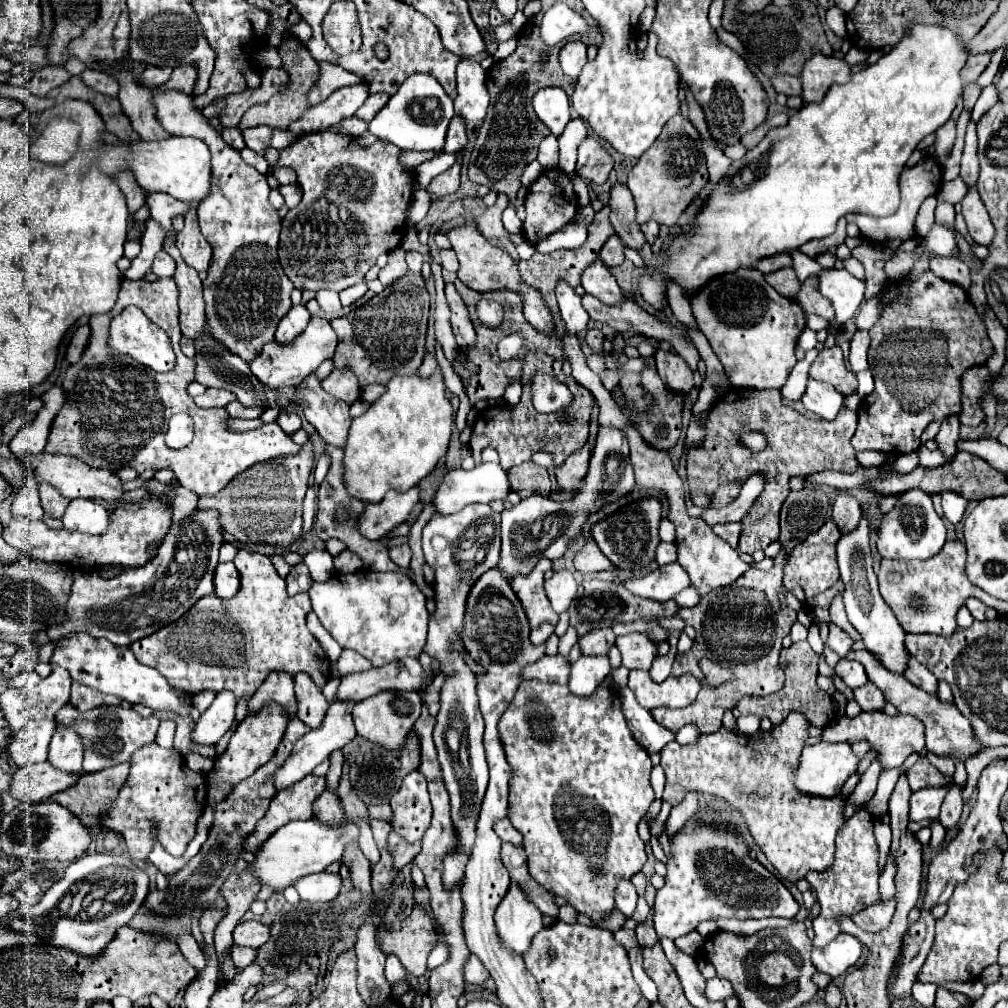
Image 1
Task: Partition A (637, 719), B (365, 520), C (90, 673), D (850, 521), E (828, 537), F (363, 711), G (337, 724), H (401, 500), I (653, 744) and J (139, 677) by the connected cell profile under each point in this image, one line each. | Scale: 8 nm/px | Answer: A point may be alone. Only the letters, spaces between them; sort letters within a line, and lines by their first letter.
A I
B H
C J
D
E
F
G

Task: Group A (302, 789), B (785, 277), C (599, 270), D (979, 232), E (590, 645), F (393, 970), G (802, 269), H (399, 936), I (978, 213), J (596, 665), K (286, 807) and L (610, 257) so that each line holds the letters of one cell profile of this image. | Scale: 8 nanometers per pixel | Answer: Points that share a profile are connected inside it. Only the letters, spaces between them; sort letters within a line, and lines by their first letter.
A K
B
C
D I
E
F
G
H
J
L

